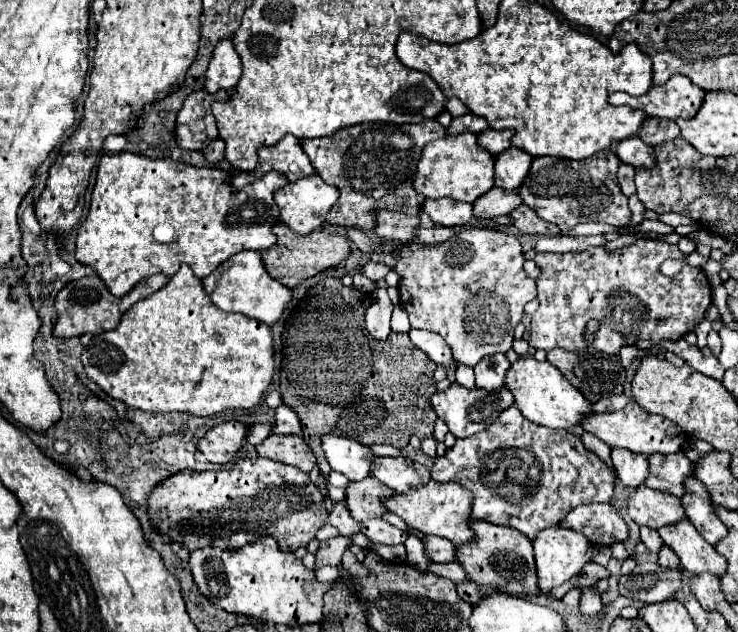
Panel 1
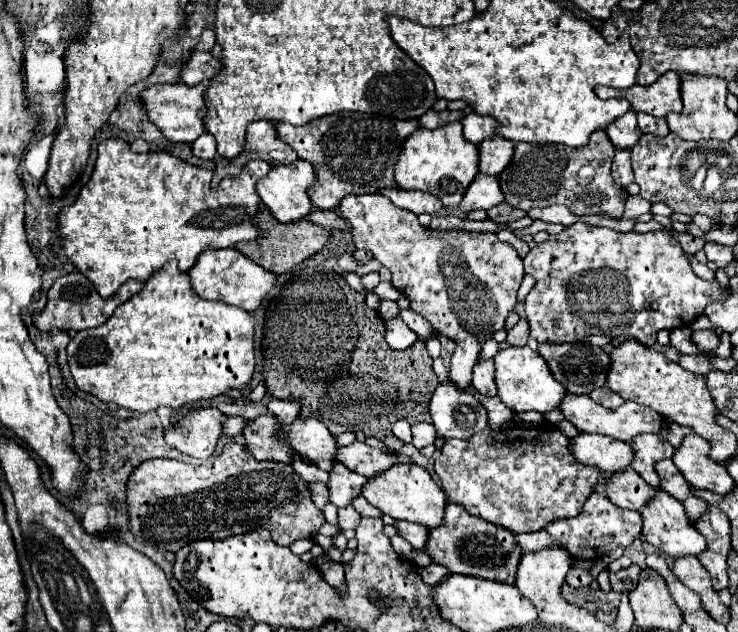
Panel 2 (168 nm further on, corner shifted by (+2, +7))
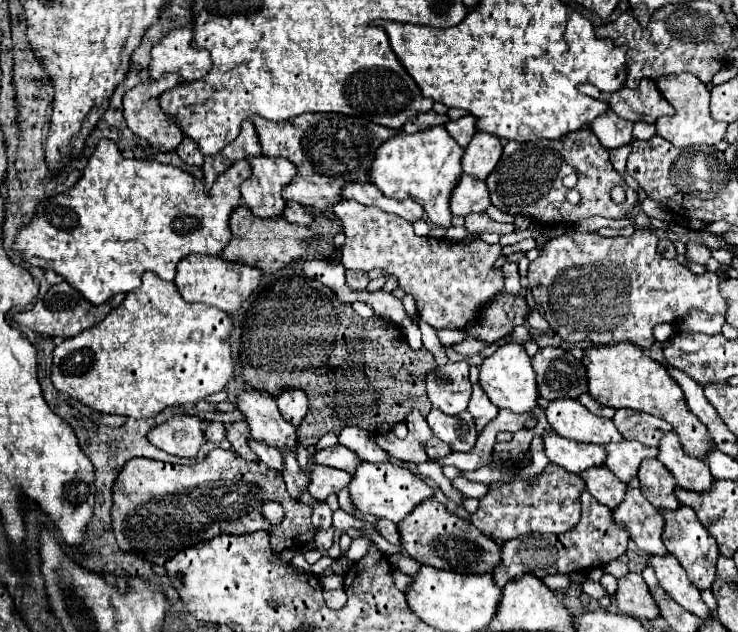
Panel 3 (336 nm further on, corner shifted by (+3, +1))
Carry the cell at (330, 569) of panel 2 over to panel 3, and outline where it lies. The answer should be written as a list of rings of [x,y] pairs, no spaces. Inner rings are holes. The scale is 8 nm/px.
[[[342,588],[340,590],[326,590],[324,600],[330,610],[340,610],[346,604],[346,592]]]

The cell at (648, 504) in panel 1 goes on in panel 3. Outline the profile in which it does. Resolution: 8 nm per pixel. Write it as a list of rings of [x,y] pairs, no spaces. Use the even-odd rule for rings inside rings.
[[[594,466],[592,470],[584,470],[578,476],[584,480],[586,490],[604,506],[612,508],[618,506],[618,502],[622,502],[626,484],[618,482],[618,478],[614,478],[614,474],[606,470],[606,466]]]

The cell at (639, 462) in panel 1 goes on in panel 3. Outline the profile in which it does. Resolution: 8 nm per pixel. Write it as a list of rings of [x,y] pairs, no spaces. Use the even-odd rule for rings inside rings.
[[[548,432],[544,438],[544,454],[552,464],[562,466],[568,472],[580,474],[592,466],[604,466],[606,450],[604,446],[590,446],[582,442],[570,442],[554,432]]]

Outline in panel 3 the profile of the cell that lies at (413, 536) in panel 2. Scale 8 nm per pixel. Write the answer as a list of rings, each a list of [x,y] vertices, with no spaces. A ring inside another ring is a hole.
[[[376,520],[374,526],[376,526],[376,530],[378,530],[378,534],[380,534],[382,538],[386,538],[390,544],[398,544],[398,528],[396,528],[394,522]]]

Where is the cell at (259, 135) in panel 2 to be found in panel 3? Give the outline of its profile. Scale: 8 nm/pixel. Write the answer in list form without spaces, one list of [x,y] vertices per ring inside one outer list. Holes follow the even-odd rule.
[[[244,120],[238,138],[234,142],[230,142],[228,146],[224,146],[224,150],[220,154],[222,154],[226,164],[232,164],[232,162],[236,162],[240,158],[246,158],[246,156],[262,154],[260,152],[260,142],[258,142],[258,136],[256,136],[256,130],[254,130],[254,124],[250,120]]]

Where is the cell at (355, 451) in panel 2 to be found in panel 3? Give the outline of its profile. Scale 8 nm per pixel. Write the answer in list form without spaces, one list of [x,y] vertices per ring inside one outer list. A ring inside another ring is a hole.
[[[336,444],[332,448],[318,450],[314,454],[314,462],[322,464],[322,466],[330,466],[330,468],[340,468],[340,470],[346,470],[348,474],[354,474],[354,470],[360,464],[360,458],[352,450],[348,450],[346,446]]]

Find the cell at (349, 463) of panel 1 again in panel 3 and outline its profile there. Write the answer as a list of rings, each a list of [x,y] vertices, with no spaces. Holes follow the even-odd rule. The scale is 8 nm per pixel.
[[[244,390],[236,398],[236,406],[250,426],[252,438],[278,450],[296,450],[296,430],[290,422],[282,420],[274,396],[258,390]]]

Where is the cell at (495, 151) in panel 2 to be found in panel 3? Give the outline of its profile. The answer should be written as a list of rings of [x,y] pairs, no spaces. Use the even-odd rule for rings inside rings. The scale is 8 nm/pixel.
[[[476,132],[470,140],[470,144],[464,148],[462,156],[462,172],[484,180],[490,170],[498,164],[498,158],[502,154],[502,140],[494,138],[486,132]]]

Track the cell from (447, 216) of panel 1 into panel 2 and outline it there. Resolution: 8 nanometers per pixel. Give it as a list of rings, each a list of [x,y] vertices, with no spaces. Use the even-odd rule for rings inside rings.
[[[387,188],[385,192],[381,192],[383,196],[387,196],[393,204],[397,204],[399,208],[411,210],[415,214],[437,214],[439,210],[443,210],[443,202],[435,200],[433,194],[429,192],[419,192],[419,190],[399,190],[399,188]]]

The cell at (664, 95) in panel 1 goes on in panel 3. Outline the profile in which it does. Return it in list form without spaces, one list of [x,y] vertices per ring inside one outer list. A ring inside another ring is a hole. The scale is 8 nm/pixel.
[[[642,78],[636,90],[620,88],[616,92],[600,92],[592,84],[578,84],[582,94],[588,94],[598,100],[606,100],[608,106],[624,120],[630,122],[656,122],[662,116],[672,116],[674,108],[662,98],[656,88],[656,82],[650,78]]]

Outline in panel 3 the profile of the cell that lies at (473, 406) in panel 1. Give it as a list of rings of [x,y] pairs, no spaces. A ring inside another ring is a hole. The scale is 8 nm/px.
[[[432,408],[428,414],[428,426],[432,428],[434,438],[446,442],[454,452],[470,452],[476,444],[476,426],[470,412],[448,416]]]

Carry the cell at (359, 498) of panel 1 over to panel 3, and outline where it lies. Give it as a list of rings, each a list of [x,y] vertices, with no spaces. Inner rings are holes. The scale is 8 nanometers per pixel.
[[[312,464],[308,474],[310,474],[308,492],[316,500],[326,500],[330,494],[338,494],[342,488],[350,484],[350,478],[352,478],[344,470],[334,470],[328,466],[318,466],[318,464]]]

